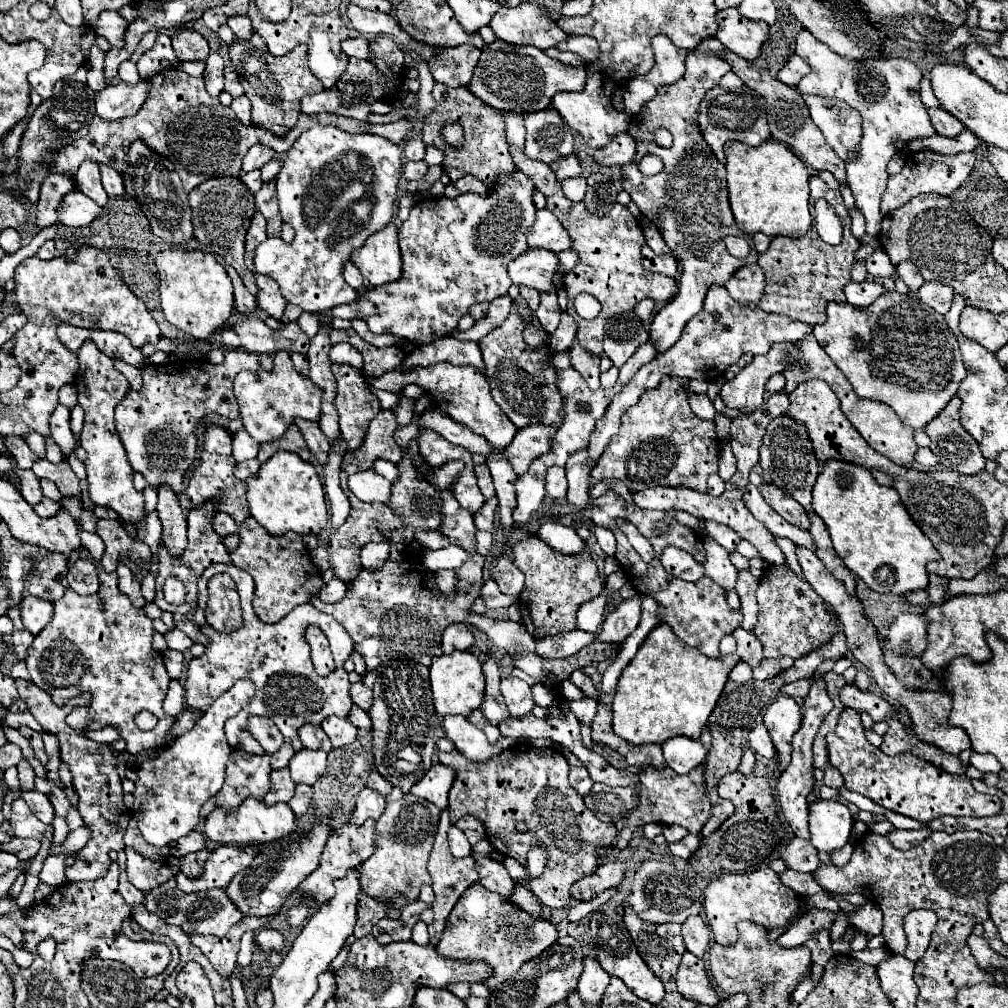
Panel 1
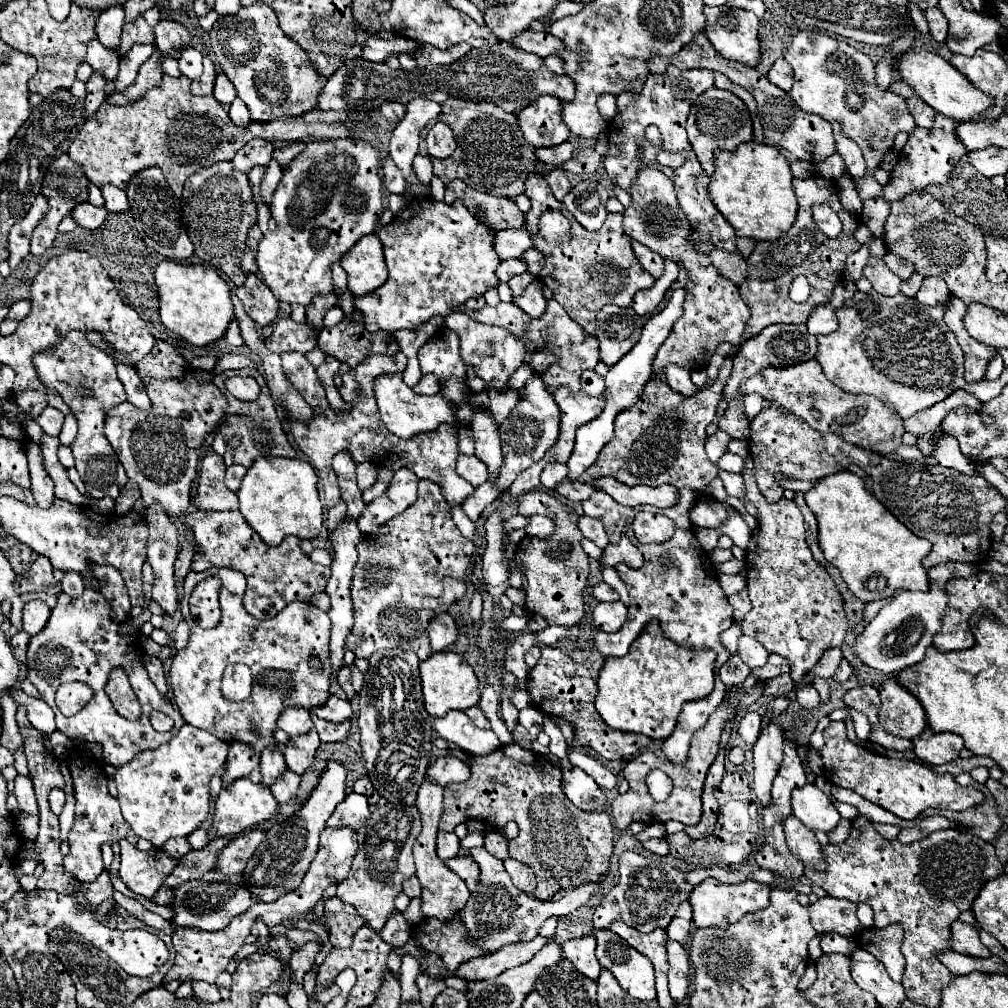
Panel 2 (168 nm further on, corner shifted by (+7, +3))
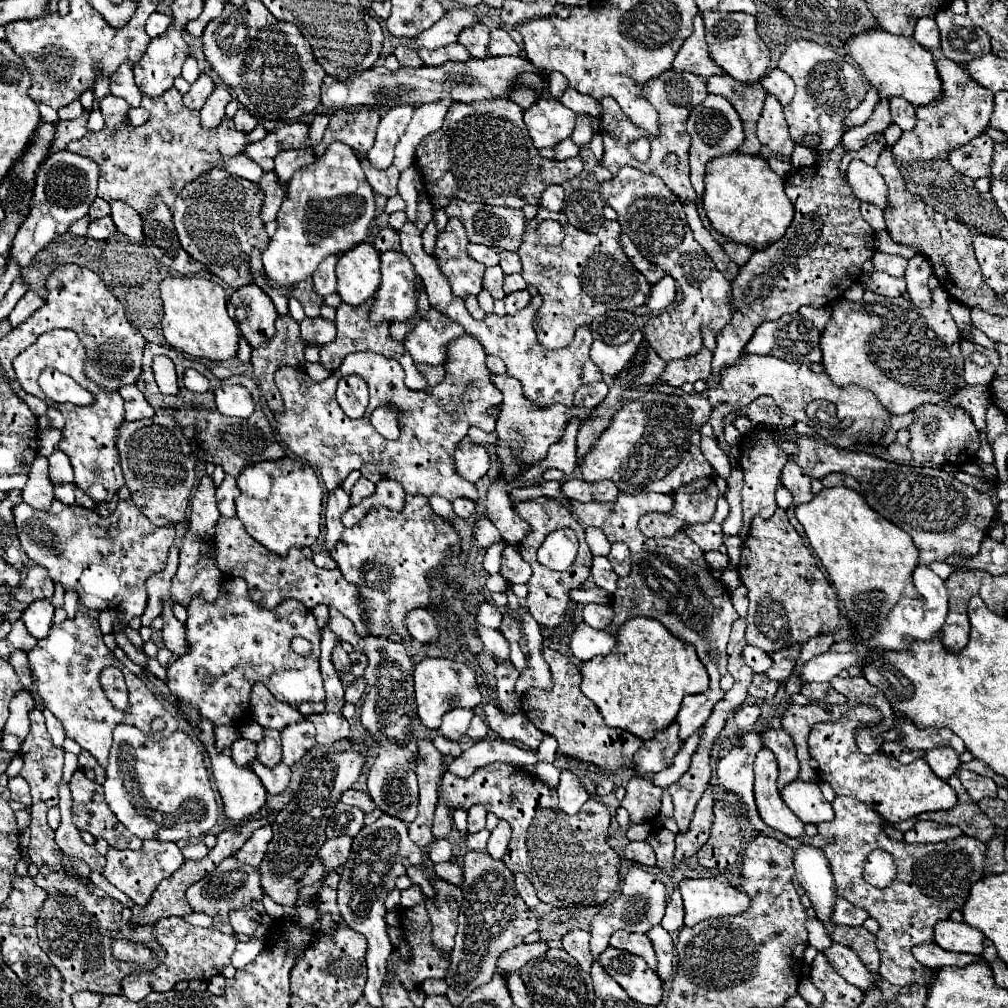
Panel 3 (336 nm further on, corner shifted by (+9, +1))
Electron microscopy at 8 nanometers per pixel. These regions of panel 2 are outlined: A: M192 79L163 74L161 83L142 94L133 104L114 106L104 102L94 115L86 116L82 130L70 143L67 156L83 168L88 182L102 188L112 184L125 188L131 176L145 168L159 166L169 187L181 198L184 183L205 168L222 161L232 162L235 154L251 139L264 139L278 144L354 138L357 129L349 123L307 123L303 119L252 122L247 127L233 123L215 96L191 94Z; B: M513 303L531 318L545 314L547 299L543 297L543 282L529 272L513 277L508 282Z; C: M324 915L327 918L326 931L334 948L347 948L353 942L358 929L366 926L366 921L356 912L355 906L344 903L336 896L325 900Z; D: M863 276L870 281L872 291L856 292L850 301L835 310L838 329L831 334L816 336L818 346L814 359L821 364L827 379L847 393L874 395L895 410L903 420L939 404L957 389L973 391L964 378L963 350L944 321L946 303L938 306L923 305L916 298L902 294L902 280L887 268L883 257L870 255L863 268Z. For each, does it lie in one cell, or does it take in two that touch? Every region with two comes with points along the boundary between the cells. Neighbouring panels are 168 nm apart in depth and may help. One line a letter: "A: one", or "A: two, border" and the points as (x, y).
A: one
B: two, border (537, 277), (519, 296), (513, 297)
C: one
D: two, border (872, 290), (888, 295), (899, 292)

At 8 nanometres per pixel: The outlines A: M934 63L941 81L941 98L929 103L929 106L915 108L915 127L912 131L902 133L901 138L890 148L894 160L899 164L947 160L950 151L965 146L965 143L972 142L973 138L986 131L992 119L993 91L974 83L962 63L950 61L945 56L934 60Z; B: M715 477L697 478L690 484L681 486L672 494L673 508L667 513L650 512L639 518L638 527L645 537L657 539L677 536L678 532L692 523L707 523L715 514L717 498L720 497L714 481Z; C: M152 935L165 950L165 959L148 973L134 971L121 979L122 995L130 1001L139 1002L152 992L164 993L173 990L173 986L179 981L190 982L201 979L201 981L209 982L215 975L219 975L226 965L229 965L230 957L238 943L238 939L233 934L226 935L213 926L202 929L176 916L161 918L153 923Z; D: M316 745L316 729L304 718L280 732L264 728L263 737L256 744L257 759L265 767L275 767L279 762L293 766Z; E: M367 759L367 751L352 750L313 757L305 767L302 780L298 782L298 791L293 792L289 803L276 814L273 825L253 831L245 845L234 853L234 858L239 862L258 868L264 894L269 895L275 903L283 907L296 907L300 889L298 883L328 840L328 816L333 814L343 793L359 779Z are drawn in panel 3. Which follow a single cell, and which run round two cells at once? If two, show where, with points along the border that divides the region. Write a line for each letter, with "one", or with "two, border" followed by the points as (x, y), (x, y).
A: one
B: one
C: one
D: two, border (280, 732), (281, 747), (282, 761)
E: two, border (272, 826), (271, 838), (258, 864), (258, 868)

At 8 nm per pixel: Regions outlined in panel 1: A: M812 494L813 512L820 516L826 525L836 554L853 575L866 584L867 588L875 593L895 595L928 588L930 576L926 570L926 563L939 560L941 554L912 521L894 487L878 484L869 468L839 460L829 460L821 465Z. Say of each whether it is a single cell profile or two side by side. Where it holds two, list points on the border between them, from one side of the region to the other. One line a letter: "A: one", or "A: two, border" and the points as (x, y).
A: one

